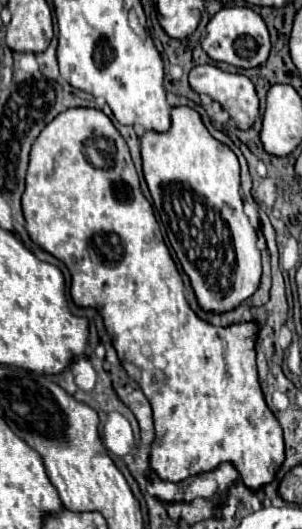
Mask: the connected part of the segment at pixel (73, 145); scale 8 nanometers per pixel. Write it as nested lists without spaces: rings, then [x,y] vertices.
[[[71,108],[67,112],[61,112],[55,120],[51,120],[43,132],[37,136],[31,148],[29,156],[29,170],[27,170],[27,182],[25,182],[25,192],[21,196],[21,208],[25,216],[25,228],[35,244],[39,244],[43,250],[51,252],[57,260],[65,262],[65,266],[71,272],[71,298],[73,302],[81,308],[95,308],[103,322],[105,330],[113,340],[113,346],[117,350],[117,356],[121,360],[121,366],[125,372],[141,386],[143,394],[147,396],[151,408],[153,408],[153,418],[155,418],[155,442],[151,446],[151,456],[149,456],[149,466],[151,470],[167,482],[181,482],[189,476],[197,476],[203,472],[209,472],[211,468],[217,468],[221,462],[233,462],[235,468],[241,474],[241,480],[247,488],[259,490],[263,484],[269,484],[275,480],[277,470],[281,468],[285,460],[285,446],[283,446],[283,432],[273,416],[273,412],[267,408],[263,392],[259,388],[259,380],[255,384],[255,352],[251,352],[251,344],[255,344],[255,332],[259,330],[257,324],[245,322],[239,326],[231,328],[217,328],[207,322],[203,322],[187,304],[185,294],[183,294],[183,280],[181,274],[163,242],[163,236],[155,215],[153,205],[148,202],[147,198],[141,192],[139,186],[139,176],[135,172],[135,166],[129,156],[129,148],[123,140],[123,136],[117,132],[117,128],[111,124],[111,120],[97,108]]]

